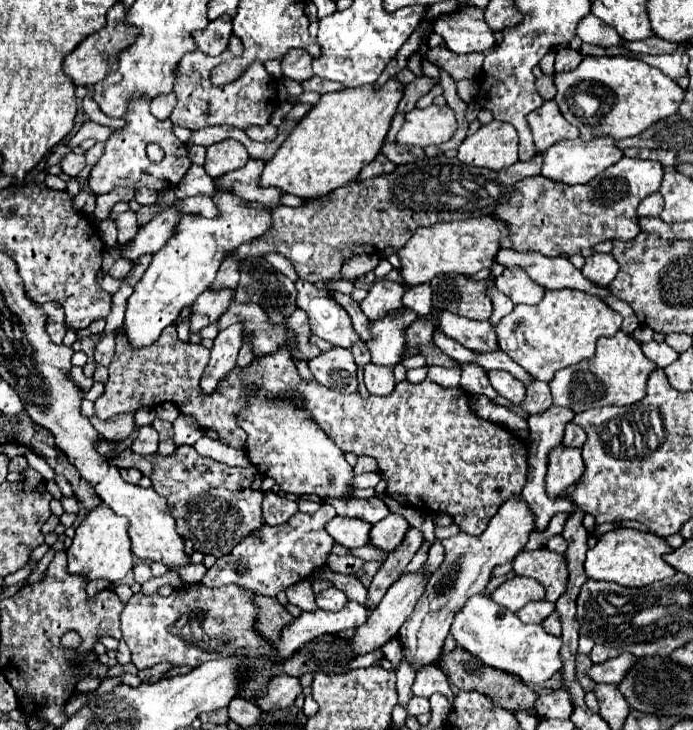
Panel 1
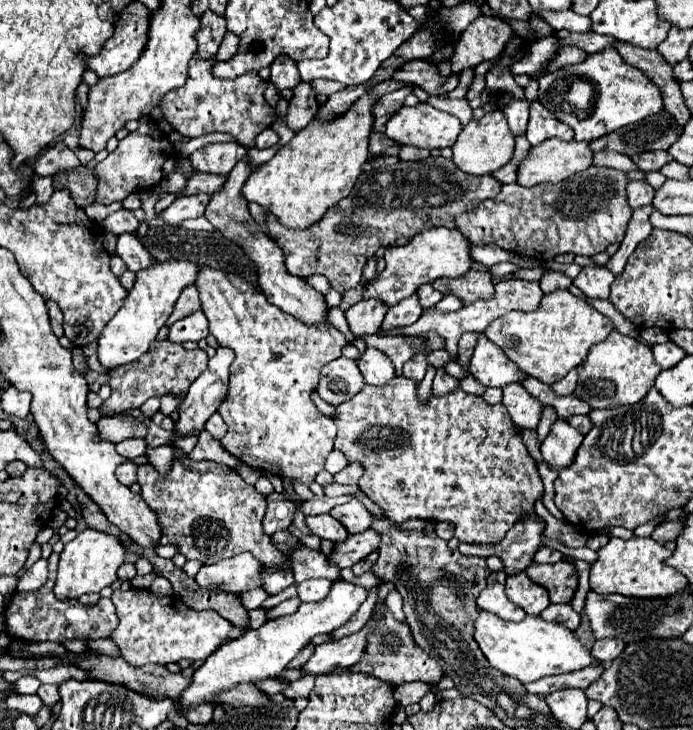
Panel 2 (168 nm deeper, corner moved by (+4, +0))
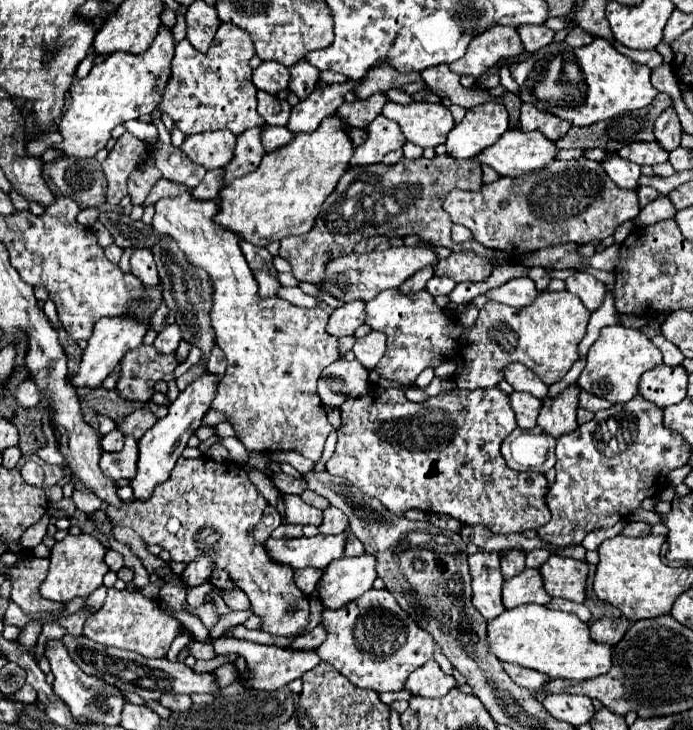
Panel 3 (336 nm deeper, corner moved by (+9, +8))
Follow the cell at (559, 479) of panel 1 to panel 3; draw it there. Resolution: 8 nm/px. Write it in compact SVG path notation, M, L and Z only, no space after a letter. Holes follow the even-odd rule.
M576 385L568 387L560 397L546 399L542 403L540 415L538 415L538 427L552 435L554 439L560 439L566 433L572 433L578 429L576 423L576 409L578 409L578 391Z

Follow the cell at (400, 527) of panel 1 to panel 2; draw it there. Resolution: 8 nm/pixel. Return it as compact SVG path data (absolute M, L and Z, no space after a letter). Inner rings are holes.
M367 529L357 535L349 535L345 541L337 541L333 553L327 559L339 569L345 569L365 559L373 551L377 551L377 533Z

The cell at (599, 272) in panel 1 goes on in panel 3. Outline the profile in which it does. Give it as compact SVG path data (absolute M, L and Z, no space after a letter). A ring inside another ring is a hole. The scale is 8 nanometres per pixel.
M578 271L572 277L566 279L566 289L574 295L580 297L580 301L590 309L598 309L604 297L604 283L600 279L596 279L592 273L588 271Z

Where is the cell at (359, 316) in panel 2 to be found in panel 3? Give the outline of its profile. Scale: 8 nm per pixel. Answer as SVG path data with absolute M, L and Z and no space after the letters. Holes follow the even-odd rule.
M352 301L338 307L328 321L328 333L336 337L354 335L354 331L364 325L364 301Z

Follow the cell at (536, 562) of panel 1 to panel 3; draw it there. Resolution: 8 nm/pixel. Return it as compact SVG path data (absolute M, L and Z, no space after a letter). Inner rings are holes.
M550 555L550 559L538 571L544 579L544 587L550 597L568 599L574 603L584 601L588 575L588 565L584 561L576 561L562 555Z

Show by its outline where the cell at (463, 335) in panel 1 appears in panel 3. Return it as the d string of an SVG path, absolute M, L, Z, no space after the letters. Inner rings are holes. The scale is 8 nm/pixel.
M510 363L504 367L504 379L516 389L516 391L526 391L542 399L548 391L548 387L534 375L534 371L528 371L522 363Z

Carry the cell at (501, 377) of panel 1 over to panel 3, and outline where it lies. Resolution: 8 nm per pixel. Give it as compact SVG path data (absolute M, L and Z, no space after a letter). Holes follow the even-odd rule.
M514 391L510 395L510 403L512 403L512 409L516 413L516 423L520 429L536 427L536 417L538 417L538 411L542 407L540 399L536 399L534 395L522 393L522 391Z

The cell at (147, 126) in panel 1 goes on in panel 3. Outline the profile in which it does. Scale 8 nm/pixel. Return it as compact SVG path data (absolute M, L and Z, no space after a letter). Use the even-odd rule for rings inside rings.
M124 133L110 149L108 157L102 161L102 169L108 181L108 187L106 187L108 203L118 205L120 199L128 193L126 191L128 175L140 165L140 159L144 153L148 153L148 147L132 133Z

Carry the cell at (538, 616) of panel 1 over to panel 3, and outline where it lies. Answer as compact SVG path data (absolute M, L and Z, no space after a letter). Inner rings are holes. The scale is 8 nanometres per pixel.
M478 551L468 557L470 573L472 573L472 603L484 615L484 619L494 619L502 615L506 609L502 607L502 583L504 577L500 573L500 557L498 553Z

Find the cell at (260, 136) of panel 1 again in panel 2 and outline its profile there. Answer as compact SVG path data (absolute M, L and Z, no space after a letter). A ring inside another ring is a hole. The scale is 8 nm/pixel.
M269 127L269 129L265 129L261 135L257 135L255 147L257 147L257 149L267 149L267 147L273 147L275 143L279 143L279 135Z

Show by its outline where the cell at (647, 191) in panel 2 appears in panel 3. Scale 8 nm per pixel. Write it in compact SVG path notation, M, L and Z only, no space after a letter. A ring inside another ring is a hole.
M612 155L608 157L606 161L602 161L606 173L610 175L610 179L622 187L622 189L628 189L628 191L636 191L638 189L638 181L640 181L640 165L632 163L632 161L626 161L618 155Z

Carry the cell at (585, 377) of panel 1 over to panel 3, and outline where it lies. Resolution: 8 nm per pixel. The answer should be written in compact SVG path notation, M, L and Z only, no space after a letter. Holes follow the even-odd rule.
M612 325L612 327L604 327L600 333L602 335L598 337L598 341L590 347L586 355L586 367L578 379L578 385L580 389L596 397L608 399L610 403L630 401L638 393L638 383L642 373L660 365L662 355L656 349L656 345L638 329Z

